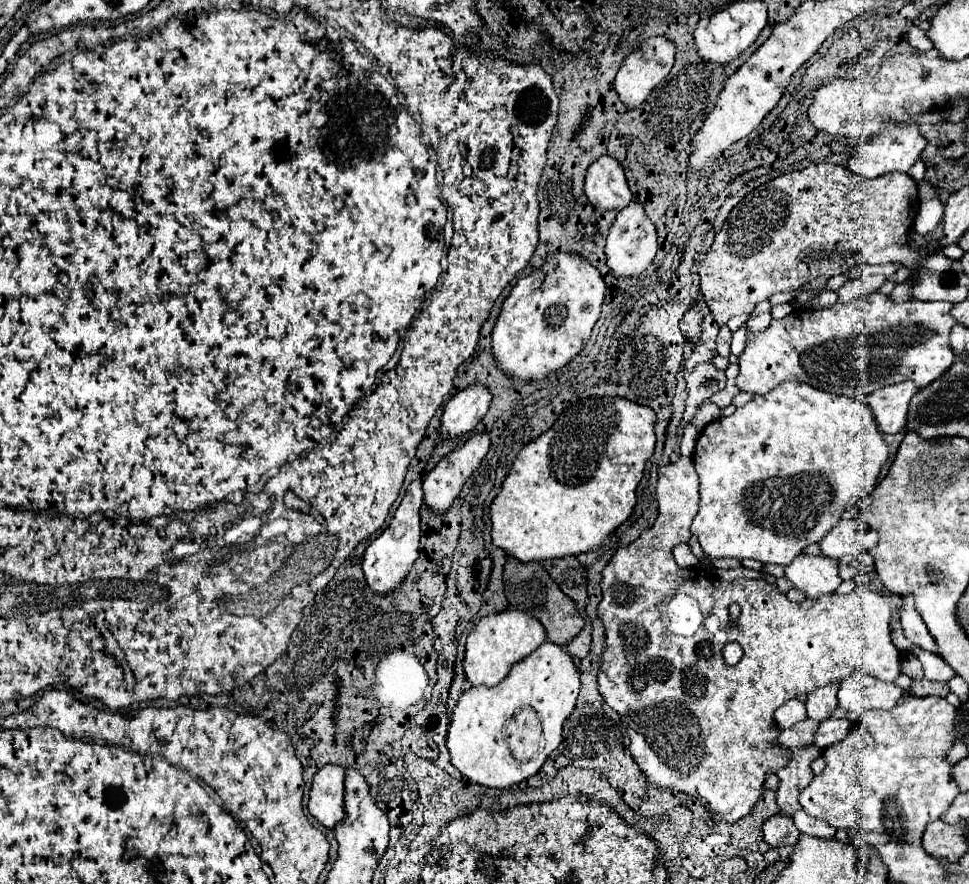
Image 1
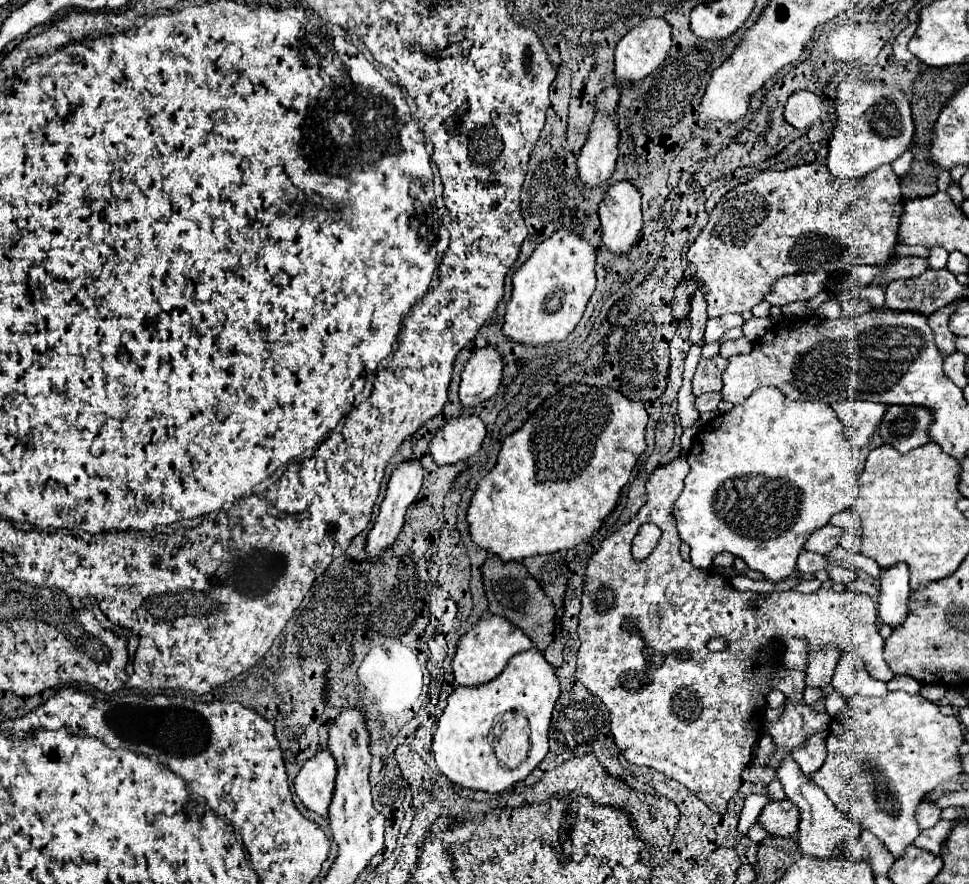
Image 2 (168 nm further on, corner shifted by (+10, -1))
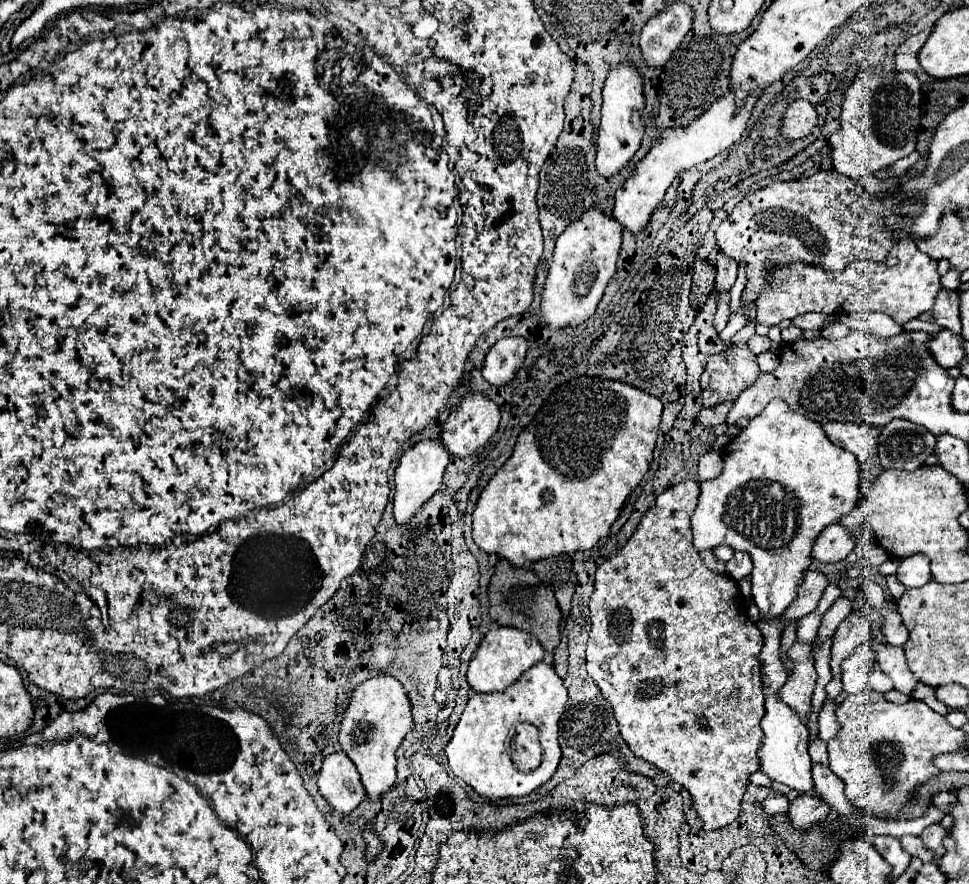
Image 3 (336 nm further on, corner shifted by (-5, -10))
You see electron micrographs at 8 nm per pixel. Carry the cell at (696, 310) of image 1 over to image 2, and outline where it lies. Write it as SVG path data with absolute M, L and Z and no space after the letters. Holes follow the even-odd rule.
M682 280L678 286L676 286L676 292L674 292L674 300L672 300L672 316L676 320L680 318L686 318L686 314L690 312L690 302L694 298L694 292L698 290L698 284L694 280Z

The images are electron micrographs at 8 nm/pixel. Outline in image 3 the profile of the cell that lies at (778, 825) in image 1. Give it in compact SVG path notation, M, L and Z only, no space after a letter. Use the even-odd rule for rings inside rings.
M801 793L797 799L793 799L789 807L789 819L793 827L805 829L817 821L823 821L829 811L829 803L825 803L817 793Z

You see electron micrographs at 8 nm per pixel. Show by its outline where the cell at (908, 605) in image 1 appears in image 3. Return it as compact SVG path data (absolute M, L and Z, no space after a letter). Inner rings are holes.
M909 555L907 559L901 561L897 579L907 587L921 587L927 581L931 581L931 569L929 569L929 559L925 555Z

